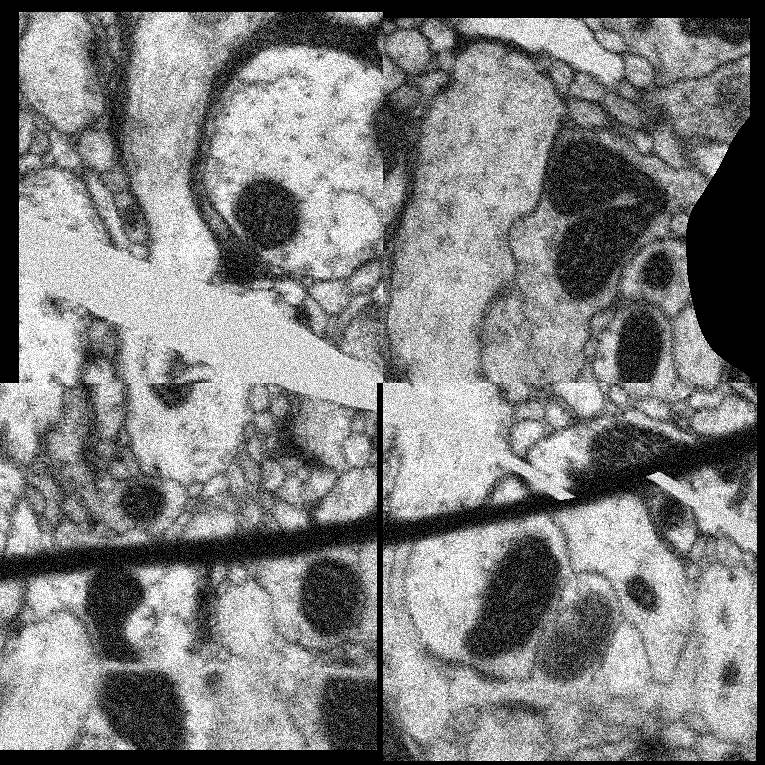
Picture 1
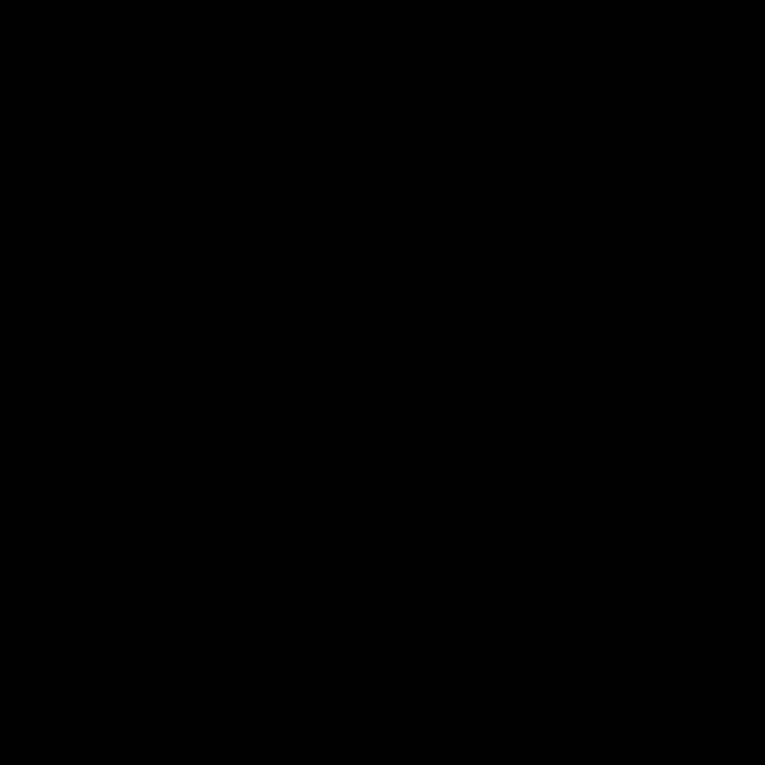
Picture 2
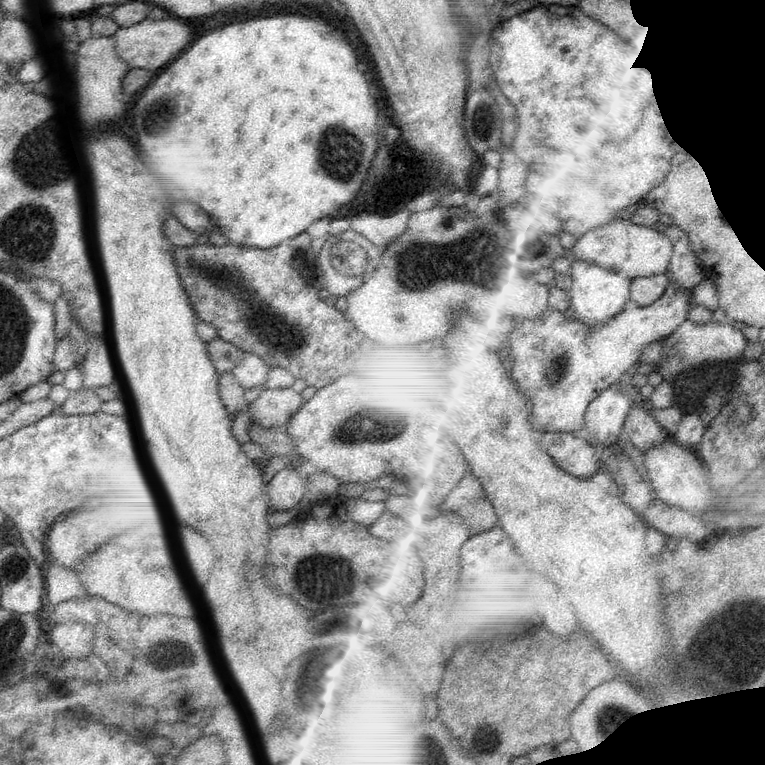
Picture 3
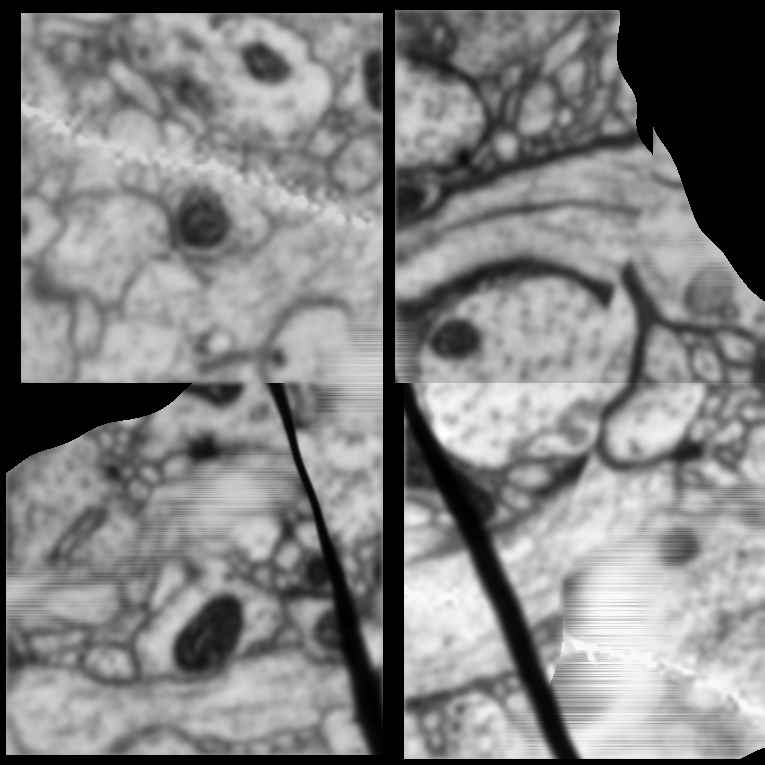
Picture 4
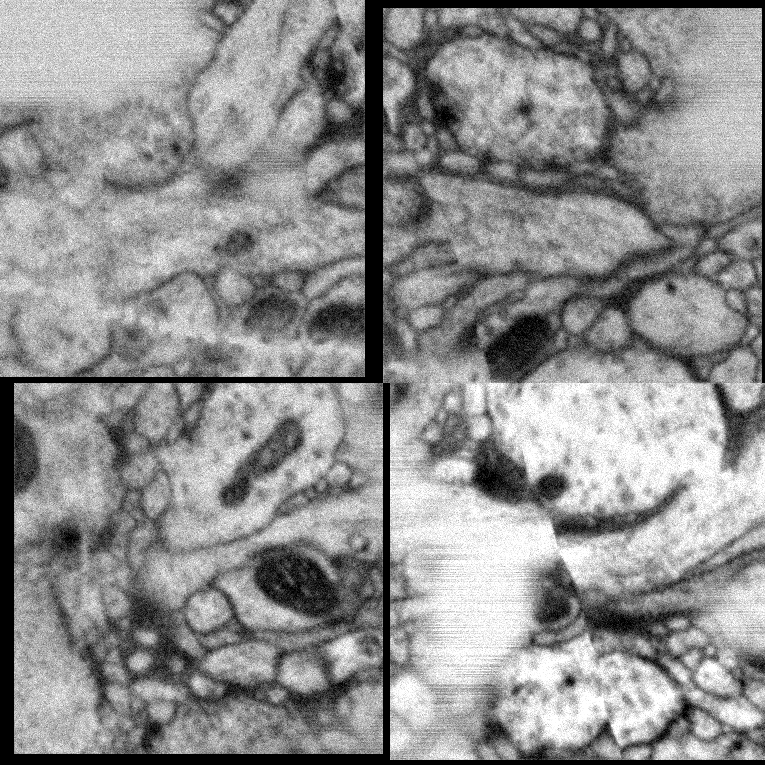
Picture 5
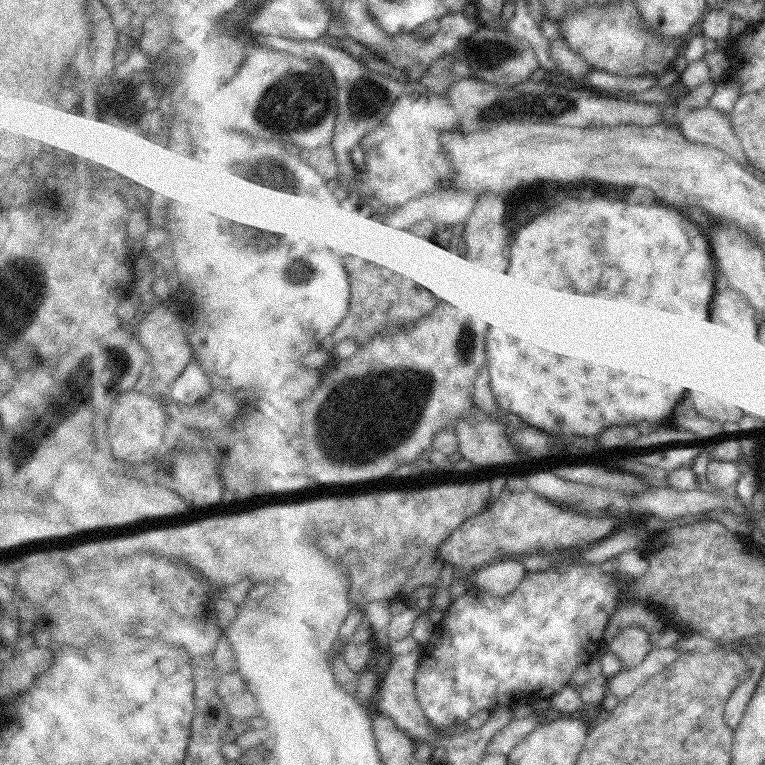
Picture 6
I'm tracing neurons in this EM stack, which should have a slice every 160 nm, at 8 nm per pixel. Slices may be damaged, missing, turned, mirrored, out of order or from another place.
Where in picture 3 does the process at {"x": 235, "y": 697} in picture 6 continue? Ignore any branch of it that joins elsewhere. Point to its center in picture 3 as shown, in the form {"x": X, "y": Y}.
{"x": 73, "y": 638}

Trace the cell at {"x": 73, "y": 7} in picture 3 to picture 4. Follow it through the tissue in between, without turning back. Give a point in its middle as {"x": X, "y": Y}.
{"x": 738, "y": 348}

